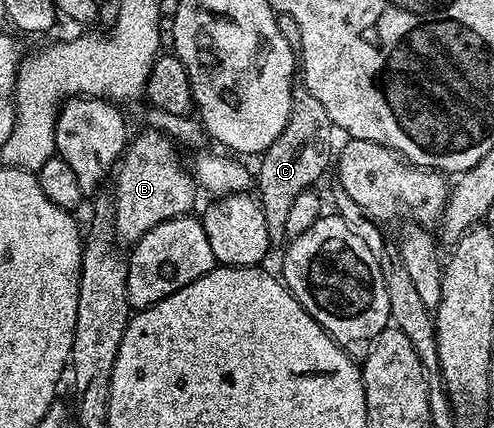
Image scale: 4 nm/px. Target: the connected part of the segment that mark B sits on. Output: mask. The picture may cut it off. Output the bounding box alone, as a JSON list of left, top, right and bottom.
[112,129,198,245]

